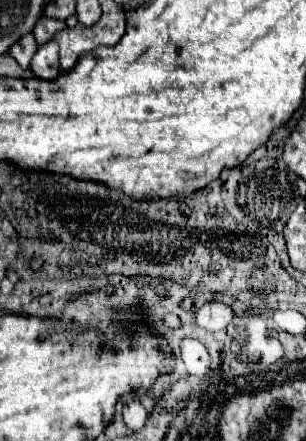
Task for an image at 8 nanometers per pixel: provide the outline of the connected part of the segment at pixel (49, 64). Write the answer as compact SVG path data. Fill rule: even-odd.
M55 40L47 42L37 50L37 54L31 60L31 70L35 72L37 78L43 78L43 80L55 80L61 74L59 46Z

